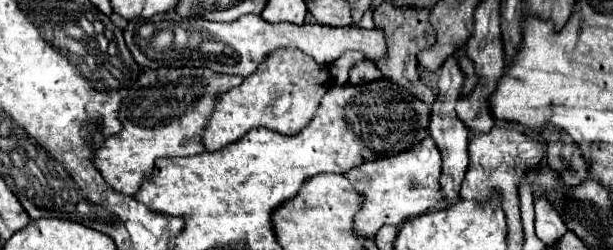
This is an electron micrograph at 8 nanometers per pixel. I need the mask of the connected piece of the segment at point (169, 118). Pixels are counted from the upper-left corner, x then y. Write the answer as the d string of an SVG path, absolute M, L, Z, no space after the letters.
M159 68L159 70L143 70L137 78L137 82L131 86L129 96L123 98L121 102L121 124L123 130L115 136L109 136L105 144L97 150L95 154L95 166L103 174L105 182L115 188L121 194L137 194L139 186L143 184L145 178L153 174L153 164L157 158L181 158L181 156L195 156L205 152L203 146L203 130L207 128L209 116L215 110L215 104L223 92L229 88L241 84L243 78L227 76L227 74L217 74L211 68Z

